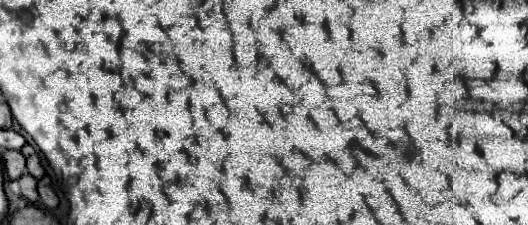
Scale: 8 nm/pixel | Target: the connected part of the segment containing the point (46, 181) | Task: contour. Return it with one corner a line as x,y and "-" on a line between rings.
42,177
38,181
38,193
40,193
40,201
42,201
44,207
48,207
48,209
58,207
58,197
50,187
50,177

